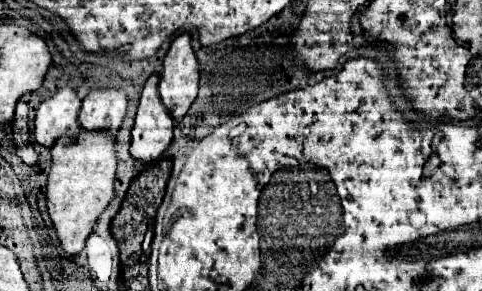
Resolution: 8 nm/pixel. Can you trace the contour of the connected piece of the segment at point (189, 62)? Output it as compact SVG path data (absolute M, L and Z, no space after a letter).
M189 34L173 40L159 74L159 96L173 120L181 120L197 98L199 64L191 48Z

